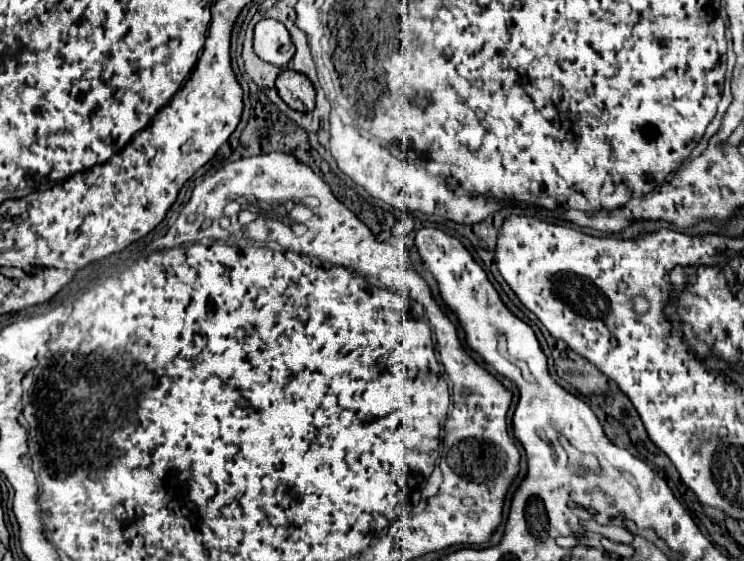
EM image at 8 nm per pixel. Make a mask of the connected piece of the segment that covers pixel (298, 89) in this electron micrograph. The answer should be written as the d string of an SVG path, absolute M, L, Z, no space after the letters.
M283 69L281 75L277 77L277 93L279 97L295 111L311 111L315 107L315 89L311 81L293 71L293 69Z

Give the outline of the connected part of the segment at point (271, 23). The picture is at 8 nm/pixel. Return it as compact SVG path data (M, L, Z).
M261 19L255 25L253 49L259 59L277 67L287 67L295 53L295 45L289 37L289 31L281 21L275 19Z

